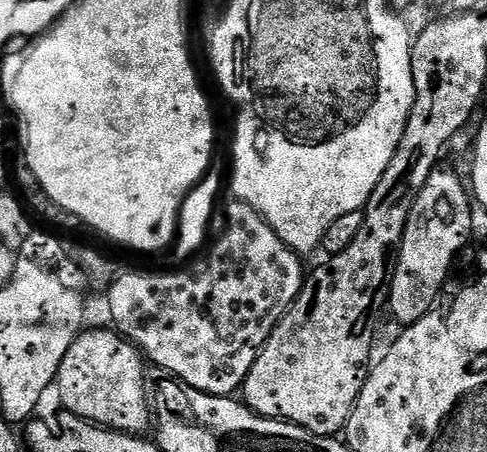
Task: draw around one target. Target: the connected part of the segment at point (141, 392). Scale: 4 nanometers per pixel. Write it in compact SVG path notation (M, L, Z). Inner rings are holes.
M107 328L79 332L68 354L64 354L56 377L56 392L58 388L61 407L103 428L113 428L116 432L145 433L145 428L152 424L148 380L146 384L147 365L142 353L125 336Z

